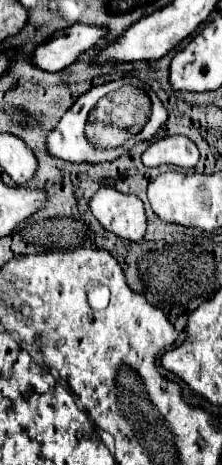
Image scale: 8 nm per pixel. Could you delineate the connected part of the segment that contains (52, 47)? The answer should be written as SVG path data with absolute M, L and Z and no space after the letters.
M73 24L57 32L47 44L39 46L33 54L33 64L49 72L61 72L77 62L87 50L95 48L99 40L105 40L107 34L109 30L101 26Z

